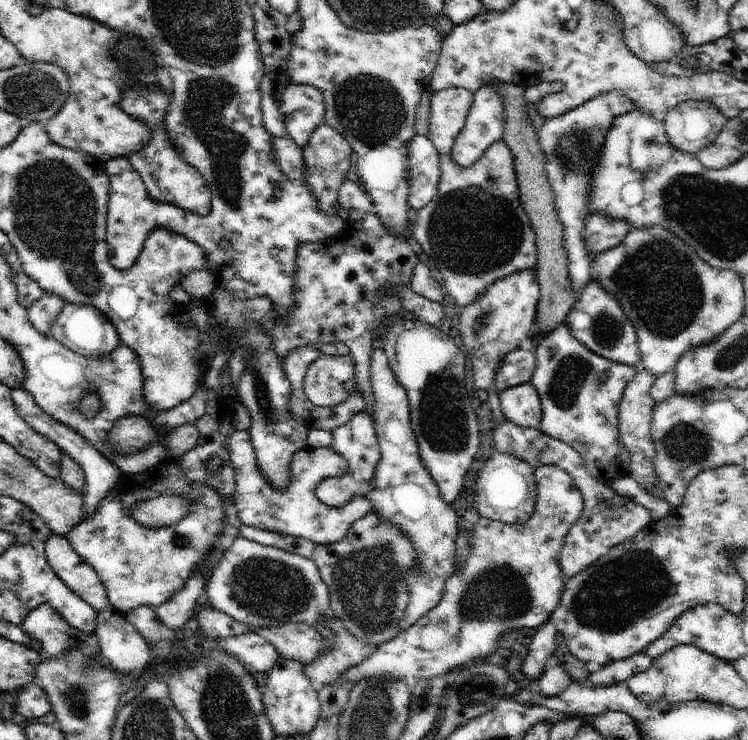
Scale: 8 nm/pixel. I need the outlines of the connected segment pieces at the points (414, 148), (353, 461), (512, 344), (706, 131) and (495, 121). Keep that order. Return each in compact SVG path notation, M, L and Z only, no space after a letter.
M416 136L410 140L410 174L408 177L408 204L413 212L422 210L436 196L440 184L438 150L427 136Z
M365 410L356 412L346 424L334 429L332 436L332 444L329 447L336 450L342 458L346 458L348 470L344 476L322 482L316 494L324 504L339 507L348 504L354 496L366 498L366 494L370 494L370 490L374 488L376 466L380 462L381 452L372 416Z
M522 270L490 284L486 292L474 300L474 304L459 312L460 336L463 337L464 348L472 364L474 384L479 390L497 392L494 380L498 368L502 368L504 358L512 354L520 346L520 342L529 336L530 329L536 322L539 296L540 287L536 271Z
M706 100L680 102L664 117L665 134L670 144L695 155L716 140L726 122L726 116Z
M483 83L478 90L472 93L473 98L465 125L460 129L457 138L454 139L454 146L450 150L452 160L460 168L474 166L482 158L484 151L502 139L504 134L504 102L502 102L502 96L496 92L496 88Z

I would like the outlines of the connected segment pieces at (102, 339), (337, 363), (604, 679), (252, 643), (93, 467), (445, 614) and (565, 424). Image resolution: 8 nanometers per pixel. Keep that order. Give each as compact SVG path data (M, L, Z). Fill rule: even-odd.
M80 304L64 305L62 312L54 319L51 334L62 346L88 358L103 357L122 344L118 331L101 310L93 306L80 306Z
M322 356L306 373L304 394L316 405L334 406L346 402L354 392L355 382L351 375L355 362L352 356Z
M642 651L626 660L610 662L610 664L603 665L597 672L590 674L586 684L592 688L616 686L618 683L624 683L631 676L648 670L652 666L652 661L645 651Z
M239 634L216 639L217 648L234 655L248 668L266 676L282 658L275 646L259 634Z
M23 387L10 389L10 396L14 401L18 414L21 415L22 420L26 421L28 426L31 426L38 434L52 440L60 450L63 450L64 454L68 454L68 456L72 457L72 460L76 460L76 462L82 466L86 479L84 488L84 518L92 518L94 514L96 514L98 506L106 501L108 491L116 488L120 480L121 470L115 464L110 464L110 462L104 458L101 451L97 449L97 446L88 442L73 428L58 422L54 417L44 412L44 410L34 402L34 398L32 398L26 389Z
M556 465L541 466L534 472L537 484L537 498L534 514L524 524L506 524L481 517L476 522L474 530L469 534L471 545L468 560L462 570L446 580L444 596L440 604L424 614L418 622L414 622L402 634L397 634L394 640L381 643L364 662L346 670L330 684L350 682L354 687L358 682L370 678L402 679L413 682L419 678L434 678L438 675L451 676L452 668L471 664L476 658L492 656L498 648L498 640L502 634L516 628L536 628L544 624L554 612L560 597L564 592L566 579L558 564L558 554L564 546L564 538L570 528L576 524L582 510L584 499L576 488L575 480Z
M564 321L553 331L544 335L544 340L538 344L534 354L536 356L536 370L532 374L530 383L538 390L540 400L542 400L543 417L539 429L574 448L582 457L588 468L587 471L594 480L607 485L616 478L628 477L630 452L620 440L618 415L624 389L641 366L635 367L612 362L608 358L594 354L570 334L570 328L566 326Z

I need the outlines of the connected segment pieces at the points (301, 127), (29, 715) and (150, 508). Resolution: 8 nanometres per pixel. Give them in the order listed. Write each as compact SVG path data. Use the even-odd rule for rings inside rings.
M289 84L282 94L280 112L286 132L300 147L304 147L312 132L324 123L325 98L314 86Z
M38 682L26 684L18 692L18 700L12 706L20 717L24 717L30 723L36 718L41 720L42 717L48 717L51 711L47 694Z
M180 494L174 496L158 496L154 500L142 500L134 504L132 518L140 522L142 526L160 528L162 526L174 526L184 516L190 514L188 500Z

